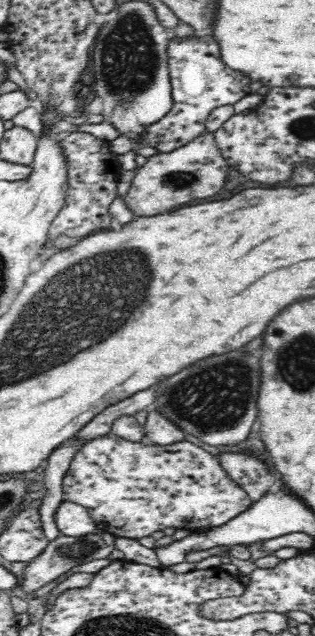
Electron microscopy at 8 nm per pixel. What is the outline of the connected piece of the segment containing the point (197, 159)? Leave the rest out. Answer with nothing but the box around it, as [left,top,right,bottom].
[124,132,229,218]

